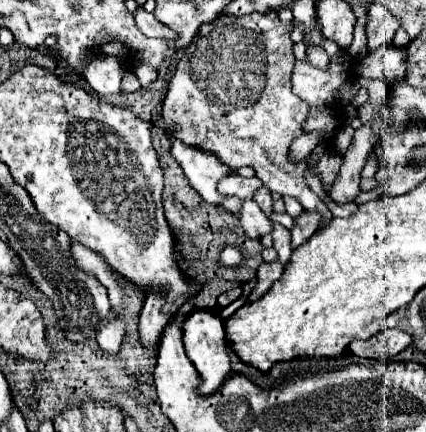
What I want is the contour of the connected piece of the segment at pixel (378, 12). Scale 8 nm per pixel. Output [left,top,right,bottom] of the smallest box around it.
[368,3,398,53]

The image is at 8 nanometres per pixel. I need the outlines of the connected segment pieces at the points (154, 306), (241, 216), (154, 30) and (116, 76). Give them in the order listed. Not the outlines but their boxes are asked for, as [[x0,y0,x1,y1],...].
[[138,293,166,351],[238,201,272,239],[134,7,178,41],[84,57,126,97]]

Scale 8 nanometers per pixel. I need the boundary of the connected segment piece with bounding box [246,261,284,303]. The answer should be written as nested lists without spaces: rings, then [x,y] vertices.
[[[276,261],[276,263],[264,263],[258,267],[258,273],[256,273],[256,285],[254,289],[246,295],[246,303],[252,303],[252,301],[258,301],[270,287],[274,281],[280,279],[284,267]]]

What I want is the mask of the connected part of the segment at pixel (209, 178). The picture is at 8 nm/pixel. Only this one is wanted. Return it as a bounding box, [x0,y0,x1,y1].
[170,139,230,203]

